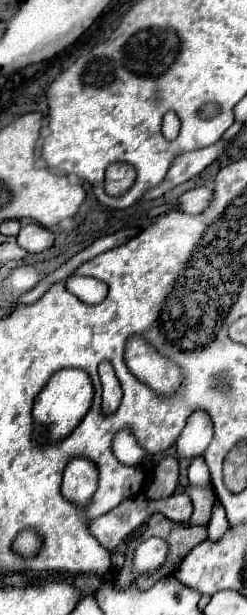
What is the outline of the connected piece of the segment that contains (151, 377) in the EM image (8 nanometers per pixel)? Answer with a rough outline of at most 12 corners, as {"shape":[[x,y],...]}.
{"shape":[[142,337],[128,339],[130,373],[156,395],[180,391],[182,367]]}

